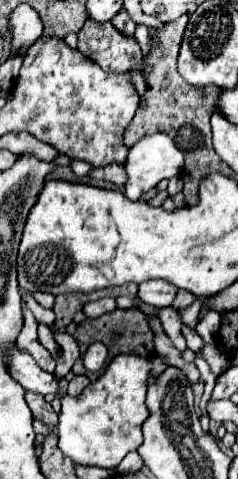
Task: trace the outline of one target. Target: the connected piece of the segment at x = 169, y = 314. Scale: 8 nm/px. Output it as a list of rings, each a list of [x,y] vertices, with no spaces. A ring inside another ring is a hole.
[[[137,299],[137,302],[138,308],[144,313],[159,316],[164,332],[166,332],[174,346],[183,352],[183,350],[186,349],[187,344],[184,336],[181,333],[183,323],[178,311],[176,310],[175,312],[175,309],[172,306],[158,309],[141,302],[139,299]]]

